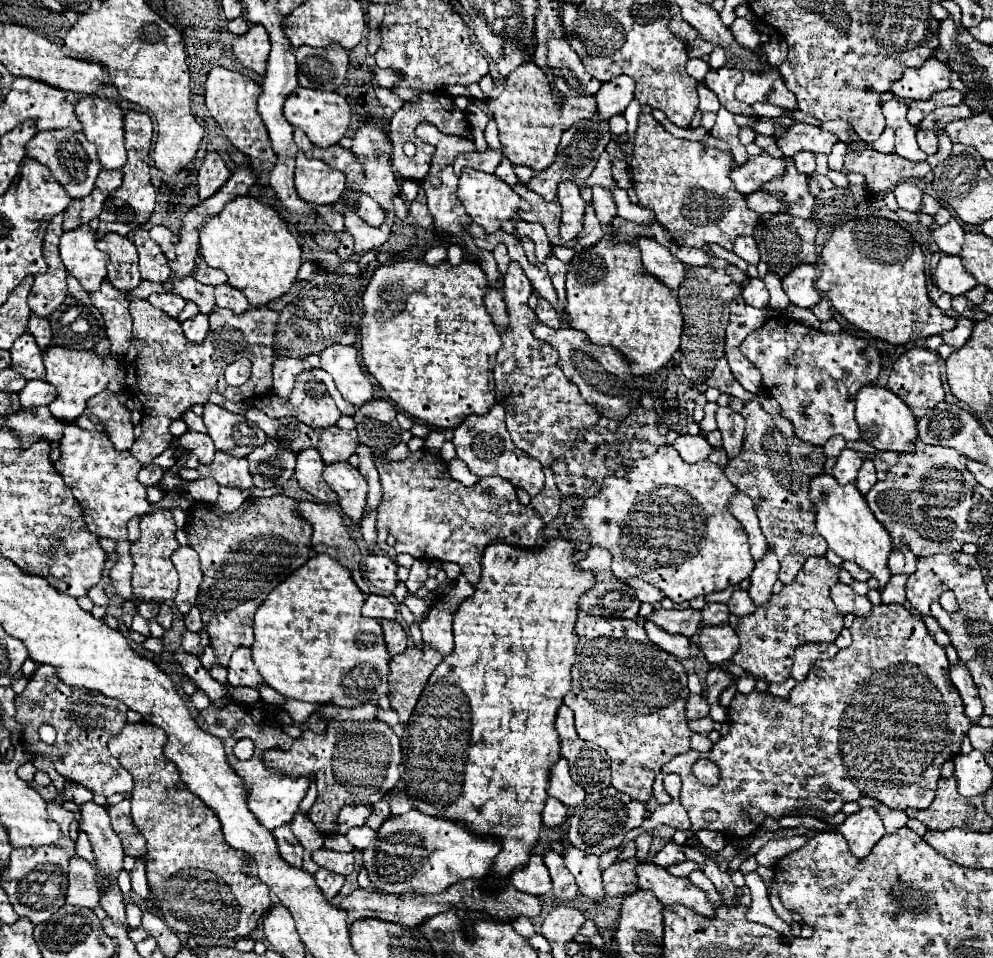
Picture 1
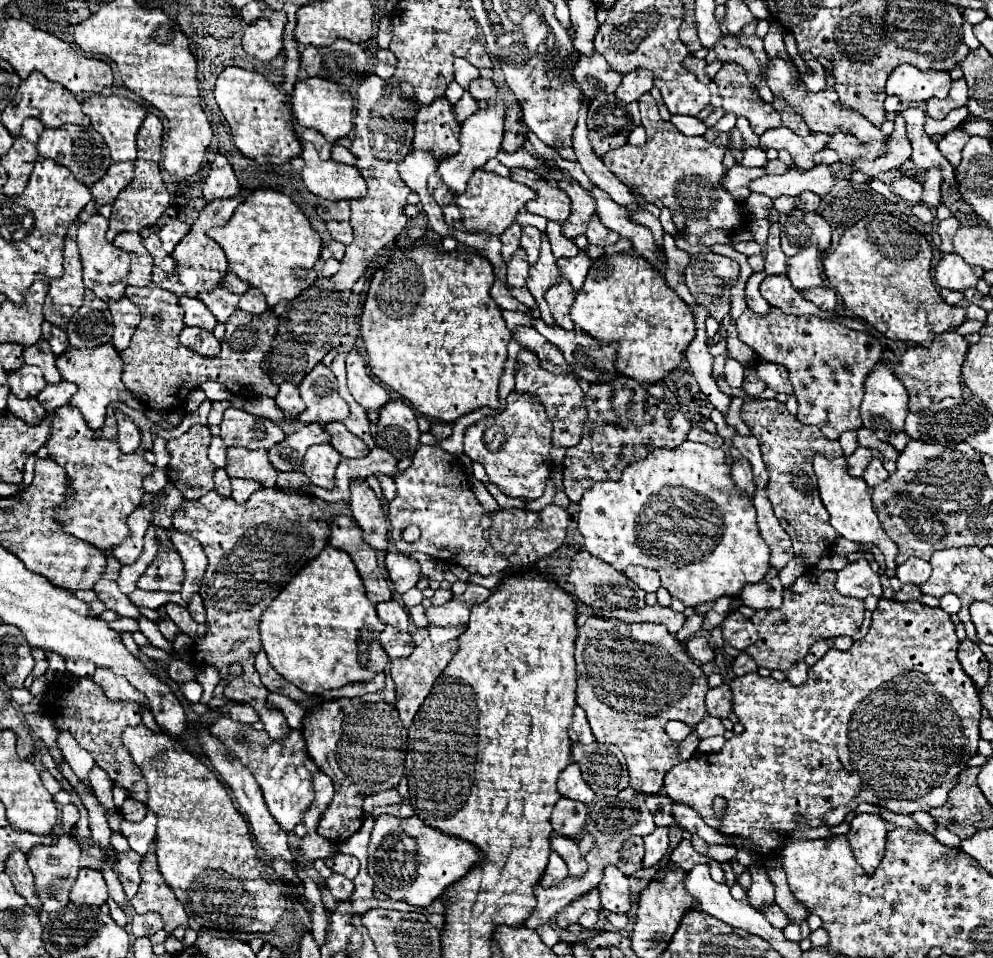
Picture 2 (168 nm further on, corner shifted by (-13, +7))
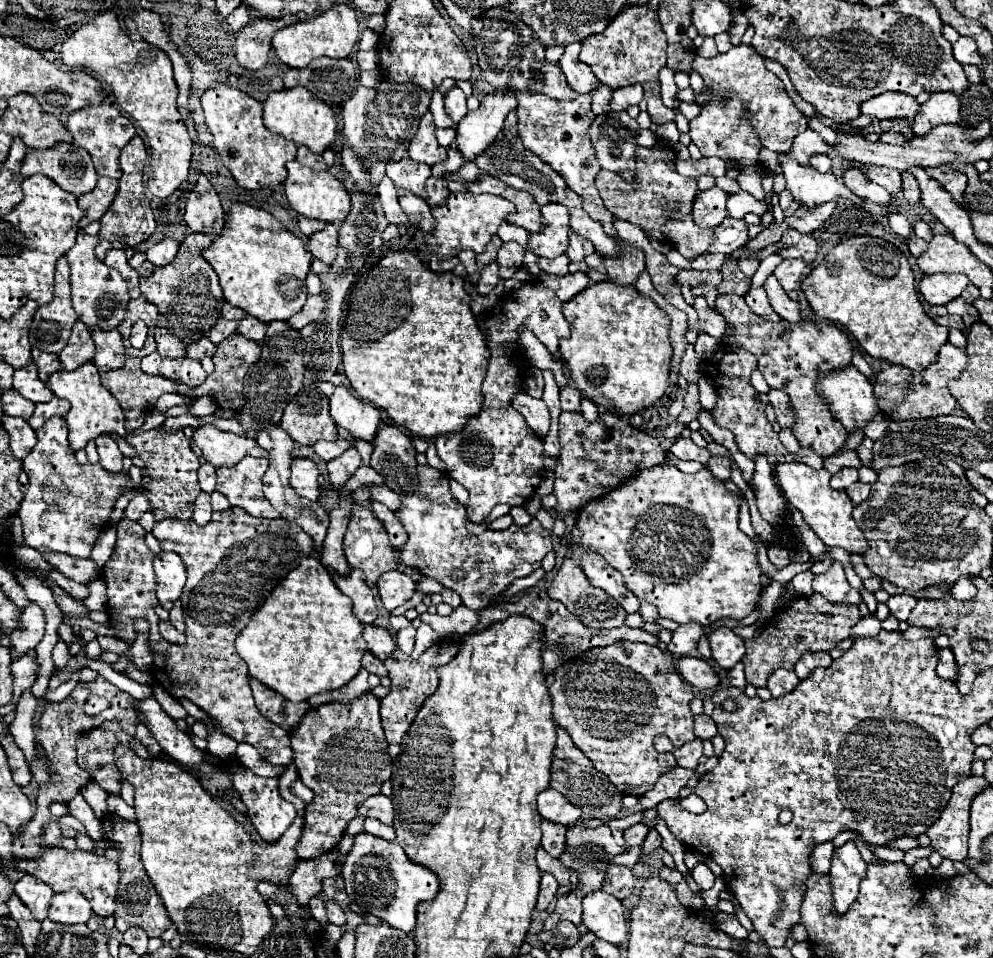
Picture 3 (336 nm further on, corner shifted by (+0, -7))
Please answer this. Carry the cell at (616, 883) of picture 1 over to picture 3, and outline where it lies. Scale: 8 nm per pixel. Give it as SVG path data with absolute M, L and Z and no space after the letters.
M651 829L649 835L647 835L647 839L643 841L643 855L651 853L651 851L655 851L659 847L661 847L661 837L659 837L659 833L655 829Z

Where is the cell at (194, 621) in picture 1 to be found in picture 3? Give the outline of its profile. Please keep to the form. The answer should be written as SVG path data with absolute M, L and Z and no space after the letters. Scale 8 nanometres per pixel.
M181 601L173 603L173 609L169 611L169 621L173 623L173 627L179 633L185 633L185 623L183 623L183 615L181 615Z

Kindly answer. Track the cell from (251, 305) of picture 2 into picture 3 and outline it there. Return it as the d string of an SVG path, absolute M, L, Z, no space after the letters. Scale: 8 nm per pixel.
M247 315L243 321L239 321L239 333L251 341L261 343L265 339L265 331L267 331L267 327L255 317Z

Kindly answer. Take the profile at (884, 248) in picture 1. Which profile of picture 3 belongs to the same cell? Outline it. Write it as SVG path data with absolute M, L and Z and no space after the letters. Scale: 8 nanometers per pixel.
M851 237L833 247L825 259L803 279L801 291L805 293L809 307L817 317L843 325L875 359L885 359L889 363L909 367L911 371L923 371L935 363L941 345L947 343L949 329L933 323L923 311L907 257L897 247L879 237Z

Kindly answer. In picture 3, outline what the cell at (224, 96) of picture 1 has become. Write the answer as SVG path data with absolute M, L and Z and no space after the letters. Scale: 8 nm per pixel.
M219 85L217 89L209 89L203 93L201 105L205 111L207 125L215 137L215 149L239 187L257 191L269 185L283 183L283 179L287 177L285 163L295 159L297 145L265 129L261 121L263 105L259 101L239 89Z

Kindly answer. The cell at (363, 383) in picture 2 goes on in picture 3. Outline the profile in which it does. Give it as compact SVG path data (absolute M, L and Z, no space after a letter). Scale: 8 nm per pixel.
M335 387L329 403L333 421L349 431L351 439L363 439L369 443L375 439L375 433L381 425L381 415L377 407L363 403L347 387Z

